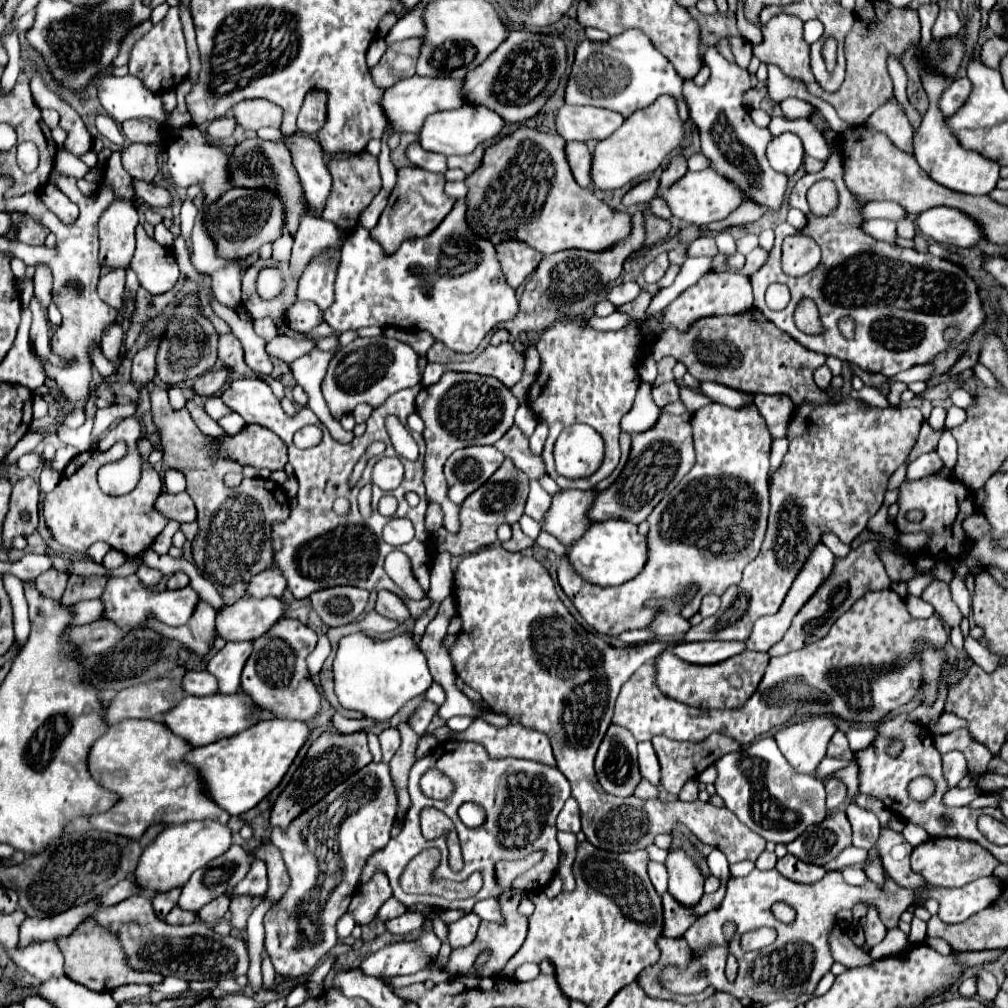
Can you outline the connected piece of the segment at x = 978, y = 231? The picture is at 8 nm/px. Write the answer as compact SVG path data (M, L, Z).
M936 206L926 212L922 212L914 220L918 232L922 232L926 238L936 240L942 246L956 246L966 248L974 246L978 240L982 240L982 228L962 212L946 206Z

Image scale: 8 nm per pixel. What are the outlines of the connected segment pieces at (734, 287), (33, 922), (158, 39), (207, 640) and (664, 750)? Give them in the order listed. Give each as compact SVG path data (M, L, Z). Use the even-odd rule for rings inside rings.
M706 272L694 286L684 290L674 302L670 302L662 312L660 328L666 332L668 328L676 328L678 332L686 332L696 320L706 316L733 315L749 310L753 307L753 291L748 276L740 274L716 274Z
M88 902L80 908L70 908L58 916L50 918L26 918L22 922L22 946L26 946L30 940L44 942L44 940L58 940L62 936L68 936L74 932L74 928L84 922L86 918L94 916L96 902Z
M178 6L170 8L166 18L158 24L152 26L152 30L142 36L130 50L130 60L128 60L130 74L140 78L150 92L164 94L168 90L174 90L182 80L188 78L188 54L186 54L186 42L182 34L182 24L180 24L180 12Z
M198 600L198 608L194 610L192 618L180 627L170 627L158 622L155 618L148 618L148 627L160 632L166 638L180 640L184 646L192 648L196 654L208 654L214 644L214 616L216 610L206 602Z
M716 732L714 736L710 736L710 740L702 740L702 744L686 744L686 742L678 742L678 740L670 740L670 738L654 737L652 738L652 745L658 754L660 766L662 766L660 784L674 796L680 792L680 788L684 786L686 780L696 778L702 770L712 766L722 754L736 752L742 748L736 740L730 740L730 736L722 736L722 732Z

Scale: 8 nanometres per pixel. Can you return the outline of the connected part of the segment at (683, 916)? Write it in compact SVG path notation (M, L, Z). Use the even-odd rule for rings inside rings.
M668 892L662 896L662 908L664 908L664 930L662 930L662 936L680 938L694 922L692 908L680 906Z

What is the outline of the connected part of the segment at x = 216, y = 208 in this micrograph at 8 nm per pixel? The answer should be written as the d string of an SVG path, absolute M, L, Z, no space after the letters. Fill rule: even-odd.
M232 188L224 192L218 202L210 204L204 210L204 224L206 232L210 232L210 238L214 240L218 248L218 256L226 260L236 260L236 258L246 258L262 244L274 242L276 238L282 236L284 228L284 210L280 204L280 198L274 192L268 190L248 190L248 188Z

